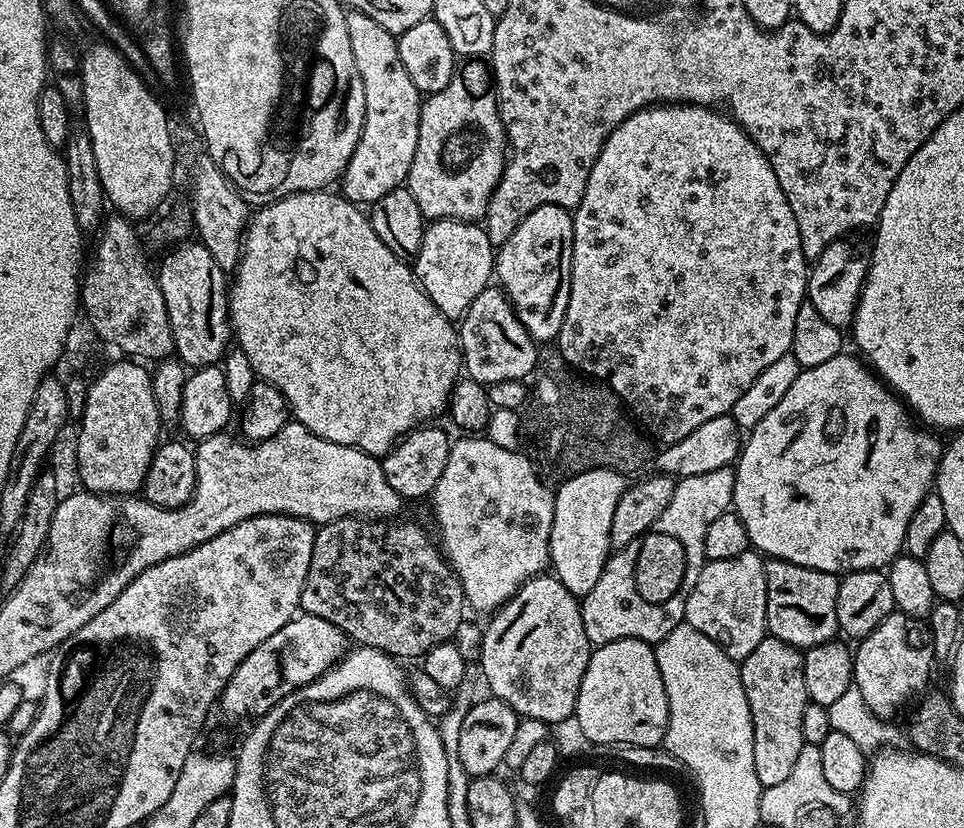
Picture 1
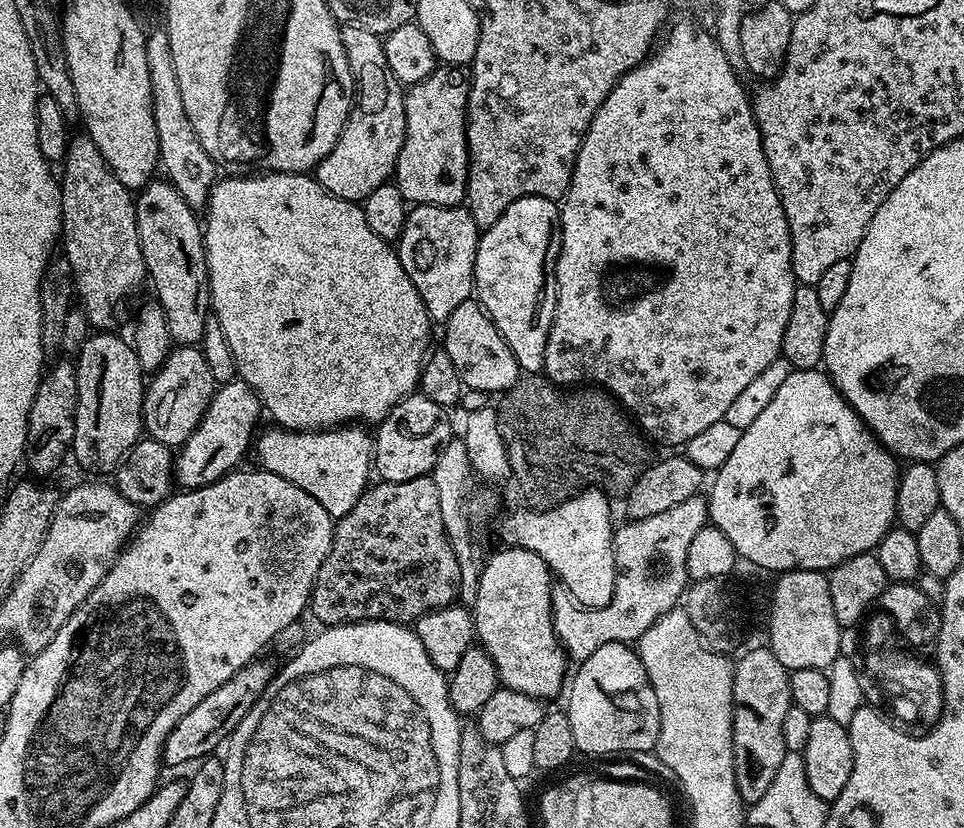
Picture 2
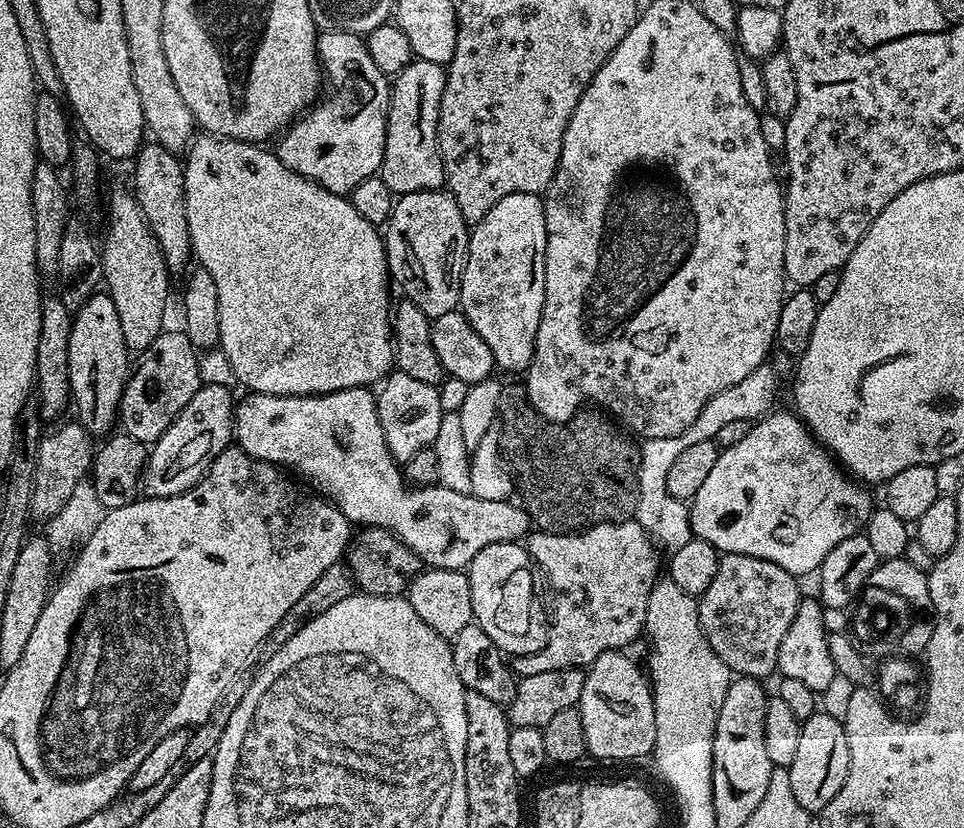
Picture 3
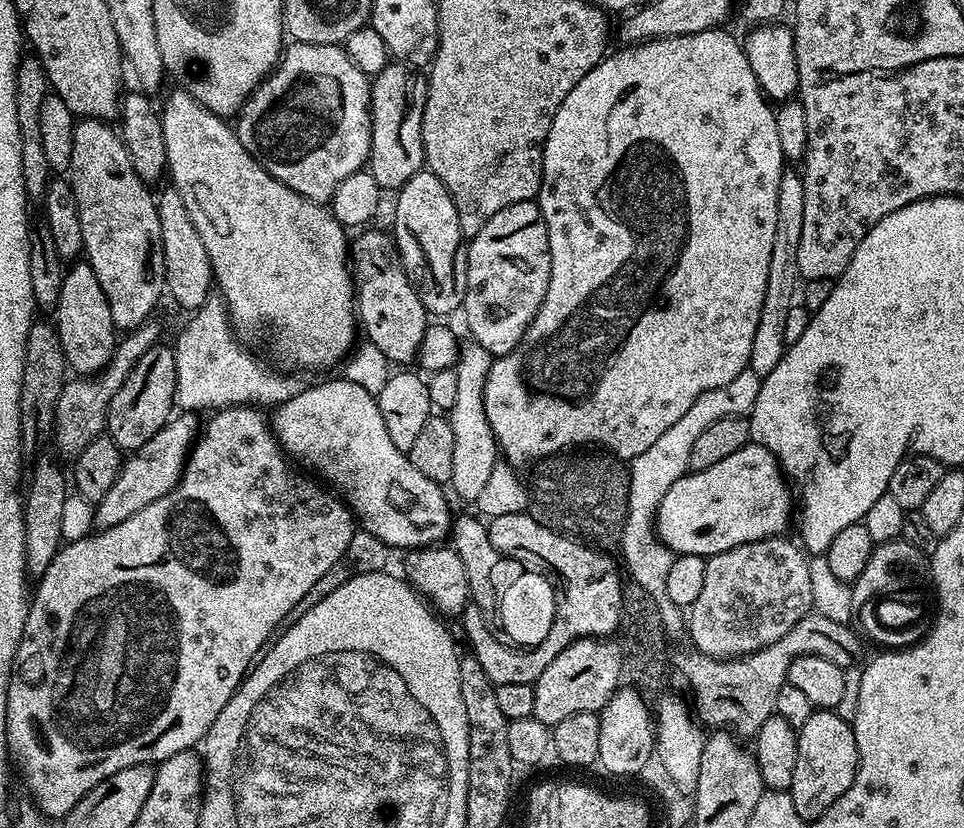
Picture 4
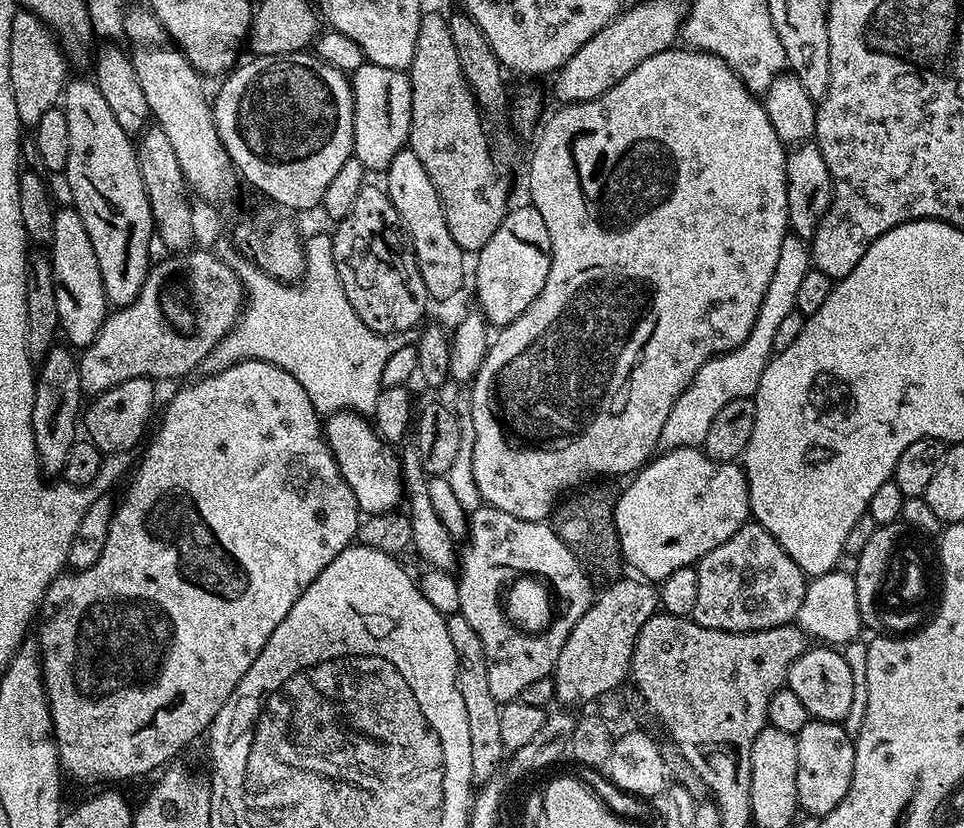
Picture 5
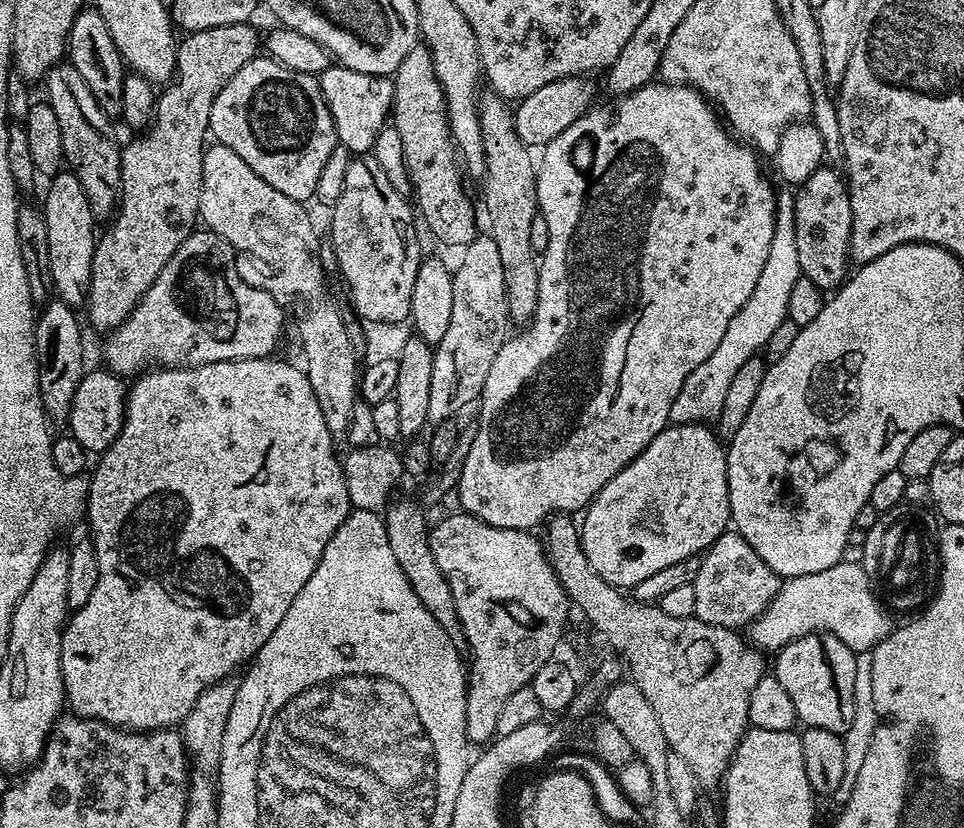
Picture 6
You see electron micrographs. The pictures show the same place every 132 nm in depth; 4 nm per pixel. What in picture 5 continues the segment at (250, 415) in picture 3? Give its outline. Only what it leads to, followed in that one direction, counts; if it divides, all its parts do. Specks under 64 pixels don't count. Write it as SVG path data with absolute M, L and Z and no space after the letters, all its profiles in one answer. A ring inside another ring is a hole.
M345 410L331 413L323 421L322 427L324 440L338 462L338 470L342 478L346 478L346 486L350 486L361 513L391 513L396 508L395 504L404 496L400 460L393 445L387 443L375 427L357 412Z

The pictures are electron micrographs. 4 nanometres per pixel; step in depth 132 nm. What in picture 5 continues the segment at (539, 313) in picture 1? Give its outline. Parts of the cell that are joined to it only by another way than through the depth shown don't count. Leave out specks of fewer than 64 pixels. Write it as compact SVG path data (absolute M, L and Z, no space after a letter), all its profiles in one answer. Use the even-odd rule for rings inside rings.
M531 206L513 207L475 260L476 296L485 321L492 326L514 322L538 298L542 286L546 286L546 274L550 274L550 233L546 231L546 222L542 222L542 214Z

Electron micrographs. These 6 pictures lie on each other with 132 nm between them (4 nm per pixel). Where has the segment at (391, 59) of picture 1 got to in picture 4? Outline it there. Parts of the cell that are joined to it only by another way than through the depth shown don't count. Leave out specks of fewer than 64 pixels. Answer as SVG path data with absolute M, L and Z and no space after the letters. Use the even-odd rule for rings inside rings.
M289 43L285 47L279 64L260 81L254 91L246 98L246 102L240 108L234 117L234 127L236 129L236 137L238 142L242 142L242 146L246 146L246 150L258 160L261 166L269 172L278 182L282 182L286 186L290 186L290 190L294 190L298 194L302 194L307 200L315 200L317 202L331 201L334 190L338 190L338 186L342 186L342 181L350 178L350 174L361 171L368 163L368 155L372 149L372 85L369 77L362 74L362 70L358 70L358 66L354 66L354 62L350 62L350 58L344 53L343 47L338 44L297 44Z

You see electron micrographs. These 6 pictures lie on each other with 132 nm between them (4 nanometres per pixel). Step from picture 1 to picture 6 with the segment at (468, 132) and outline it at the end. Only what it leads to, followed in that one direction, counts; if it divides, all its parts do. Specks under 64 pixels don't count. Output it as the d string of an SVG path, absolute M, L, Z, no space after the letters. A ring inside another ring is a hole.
M333 63L319 74L322 98L334 118L334 130L339 144L346 146L353 154L371 153L378 134L389 123L392 115L392 103L394 102L394 86L391 79L386 76L375 76L374 74L362 74L358 70L343 68L338 63Z

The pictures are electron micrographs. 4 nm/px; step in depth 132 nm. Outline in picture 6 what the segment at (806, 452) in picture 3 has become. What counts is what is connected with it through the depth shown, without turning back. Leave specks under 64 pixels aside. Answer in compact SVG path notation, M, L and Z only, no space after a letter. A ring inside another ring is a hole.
M672 424L663 428L606 486L592 499L583 513L584 524L579 525L582 550L594 566L598 578L621 590L632 590L638 582L682 562L682 558L700 556L729 527L730 498L728 497L728 457L725 445L711 427L704 424Z

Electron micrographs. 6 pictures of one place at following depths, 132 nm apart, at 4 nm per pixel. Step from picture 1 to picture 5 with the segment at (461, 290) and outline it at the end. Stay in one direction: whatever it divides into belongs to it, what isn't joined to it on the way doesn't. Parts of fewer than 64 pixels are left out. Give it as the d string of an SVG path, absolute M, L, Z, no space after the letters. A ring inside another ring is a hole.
M405 146L390 162L383 180L383 187L410 241L412 253L416 255L416 265L429 297L433 301L450 299L464 284L466 253L460 249L458 242L454 242L454 238L450 238L450 230L446 230L442 202L438 198L434 182L430 182L430 174L426 174L426 166L418 162L418 154Z

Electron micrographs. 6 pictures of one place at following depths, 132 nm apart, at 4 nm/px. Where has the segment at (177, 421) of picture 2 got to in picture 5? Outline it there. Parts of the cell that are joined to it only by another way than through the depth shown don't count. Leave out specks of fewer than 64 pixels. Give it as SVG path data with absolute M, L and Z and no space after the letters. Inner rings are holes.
M147 376L130 378L130 382L122 382L110 390L101 392L91 401L92 405L82 412L82 428L88 431L87 439L101 454L109 452L131 452L140 439L145 439L149 431L148 419L152 416L152 407L156 404L157 385Z

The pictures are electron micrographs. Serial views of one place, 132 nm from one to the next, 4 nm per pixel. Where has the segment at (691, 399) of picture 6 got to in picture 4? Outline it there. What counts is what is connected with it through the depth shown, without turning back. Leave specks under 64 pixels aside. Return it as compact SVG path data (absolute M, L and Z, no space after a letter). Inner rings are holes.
M746 370L742 374L738 374L738 378L734 378L734 382L726 382L726 386L718 386L718 390L706 390L706 394L698 397L694 406L690 406L690 410L686 410L686 414L682 414L682 418L678 418L678 422L674 422L674 426L670 426L670 430L666 430L666 434L660 435L647 450L642 450L642 454L638 454L630 461L628 470L630 498L628 499L626 522L620 535L618 552L624 555L622 564L627 575L628 572L632 575L629 576L631 583L642 586L648 593L656 597L656 605L662 614L665 633L673 634L672 632L680 631L683 633L686 628L686 616L678 605L670 602L670 598L664 592L666 590L666 573L670 570L670 562L674 554L656 534L654 525L658 506L662 502L662 498L666 498L666 490L670 490L670 486L674 486L674 482L678 482L678 478L682 478L689 471L690 450L696 439L712 423L718 422L718 418L747 417L751 413L754 402L758 398L761 379L758 374Z

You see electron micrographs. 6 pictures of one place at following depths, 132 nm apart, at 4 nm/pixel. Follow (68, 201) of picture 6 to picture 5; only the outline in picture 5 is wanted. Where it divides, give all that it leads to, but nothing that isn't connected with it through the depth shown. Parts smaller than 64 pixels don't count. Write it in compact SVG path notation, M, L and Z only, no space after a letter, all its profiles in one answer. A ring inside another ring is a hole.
M71 206L57 207L55 214L50 259L56 283L60 332L73 349L83 350L102 330L110 305L102 286L102 270L98 270L98 254L94 254L94 245L90 242L90 234L86 234L86 226L82 226L82 218Z

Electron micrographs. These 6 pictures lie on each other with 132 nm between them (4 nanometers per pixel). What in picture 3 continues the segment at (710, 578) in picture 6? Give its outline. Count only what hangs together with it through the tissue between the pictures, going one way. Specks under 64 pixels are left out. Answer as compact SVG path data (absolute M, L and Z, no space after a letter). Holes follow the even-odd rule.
M725 553L714 581L699 597L699 622L711 648L738 676L764 680L777 669L778 647L802 599L799 579L765 559Z

